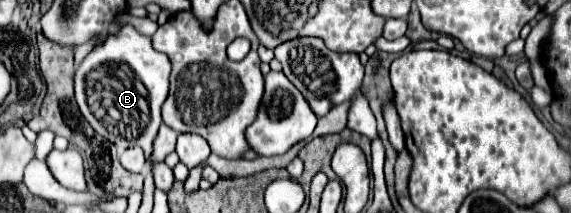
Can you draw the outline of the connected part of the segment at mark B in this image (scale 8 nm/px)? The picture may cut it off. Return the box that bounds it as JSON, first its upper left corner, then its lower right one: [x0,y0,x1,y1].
[74,25,173,193]

